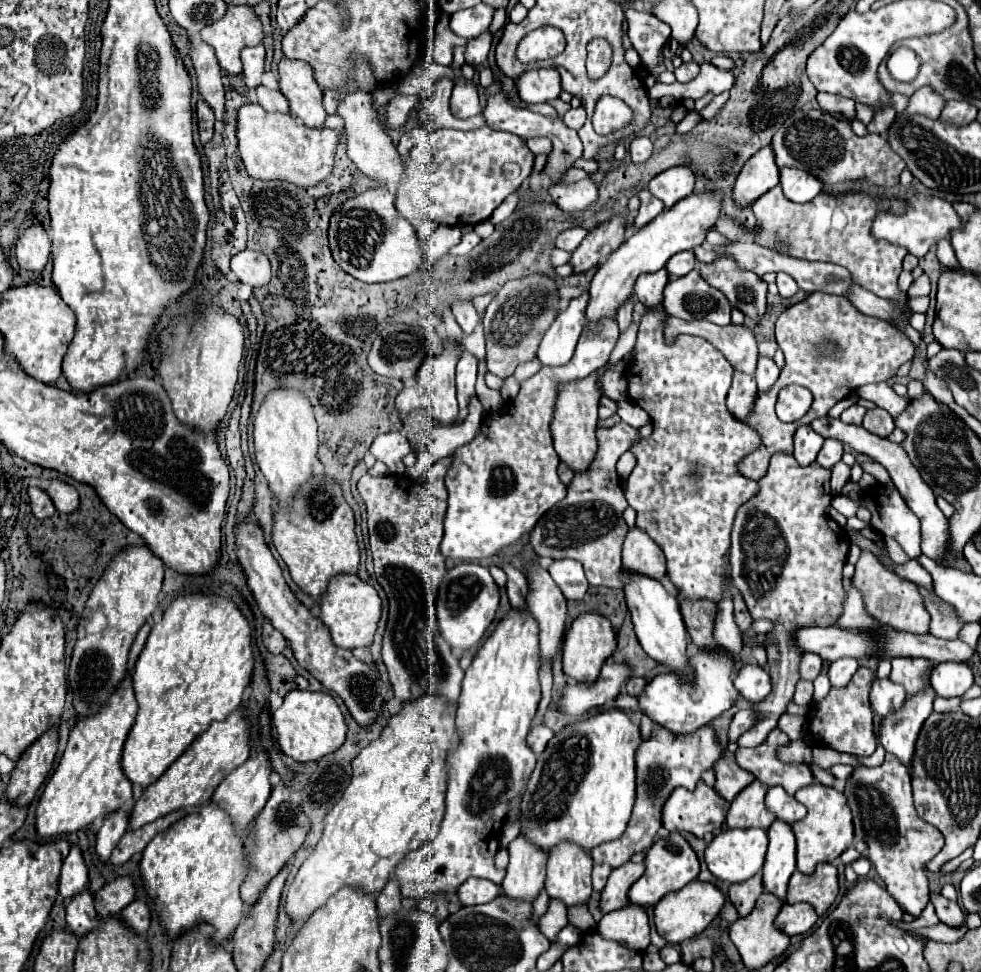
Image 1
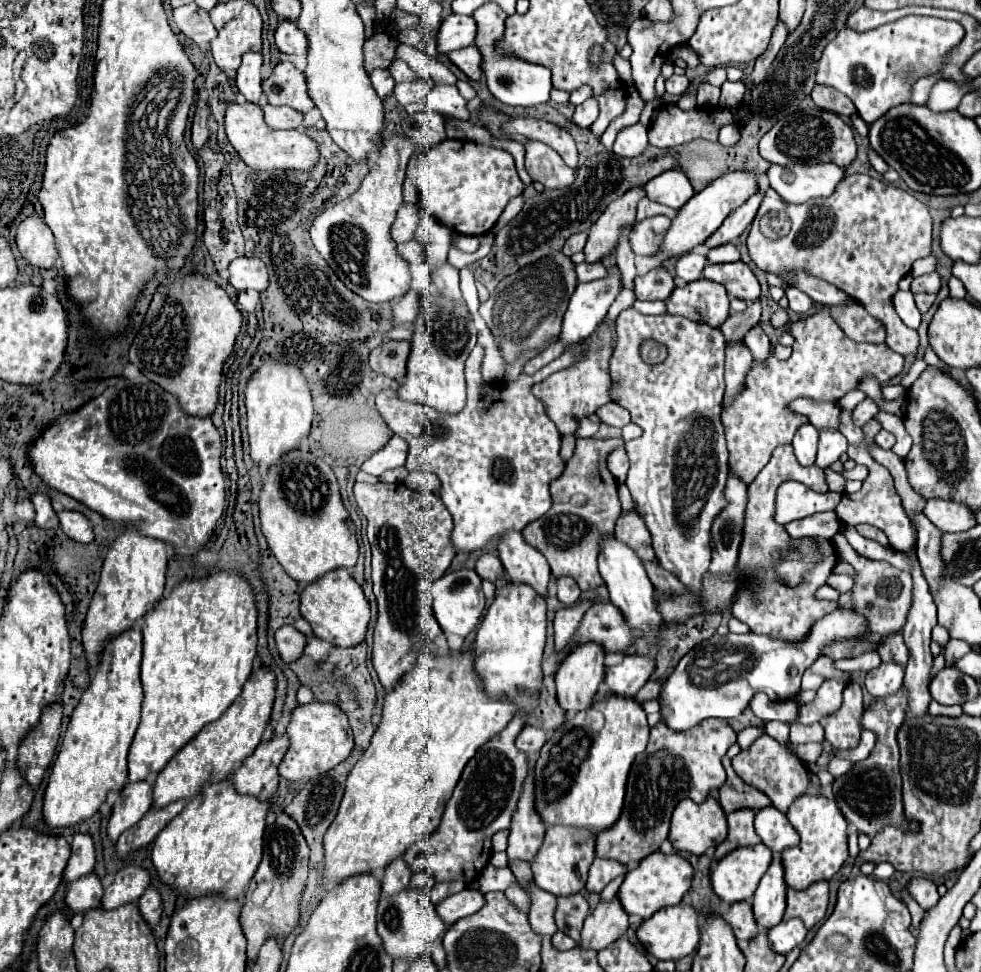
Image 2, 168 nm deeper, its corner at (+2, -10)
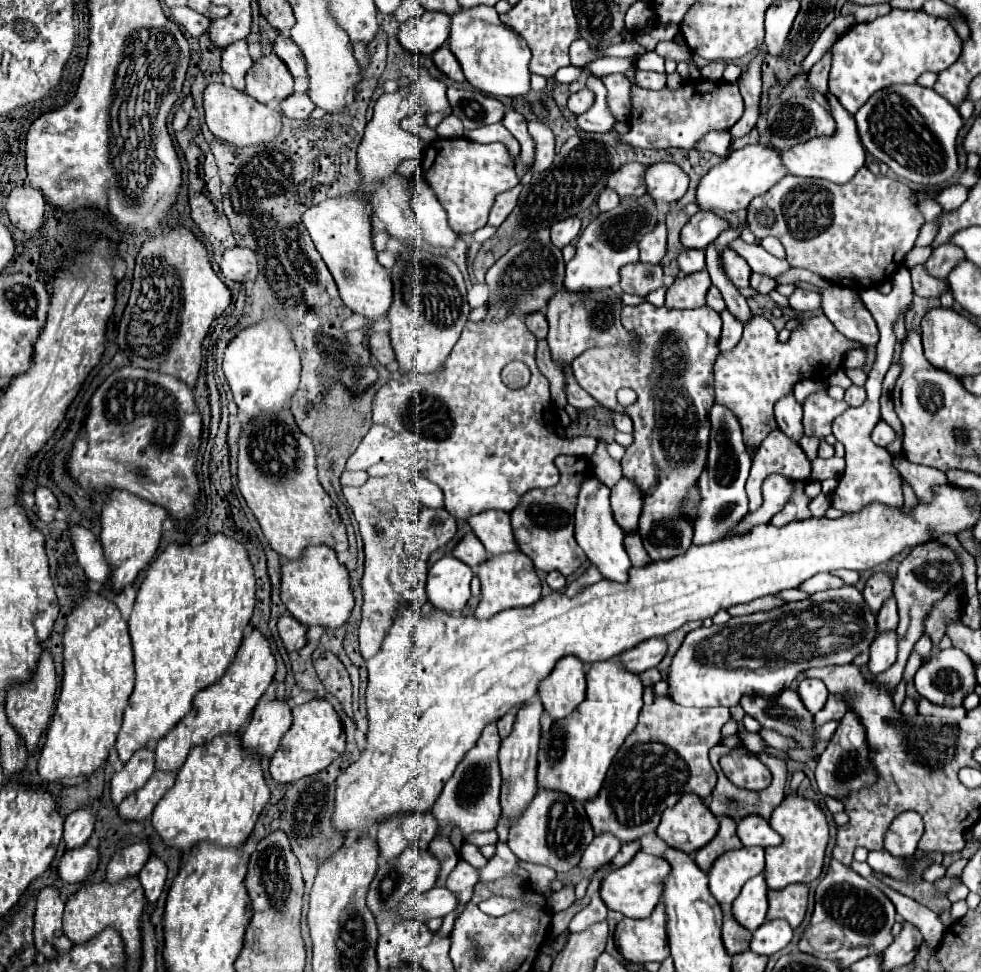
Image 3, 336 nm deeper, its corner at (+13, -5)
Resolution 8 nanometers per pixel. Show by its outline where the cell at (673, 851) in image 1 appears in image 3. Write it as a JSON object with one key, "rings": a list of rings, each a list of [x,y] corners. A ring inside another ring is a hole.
{"rings":[[[639,851],[627,865],[611,871],[601,881],[601,899],[607,905],[607,909],[611,909],[611,911],[619,911],[631,919],[633,917],[643,919],[643,917],[651,915],[655,905],[661,901],[665,875],[669,875],[669,873],[671,873],[671,865],[663,857],[655,857],[655,855],[647,855],[647,853]]]}

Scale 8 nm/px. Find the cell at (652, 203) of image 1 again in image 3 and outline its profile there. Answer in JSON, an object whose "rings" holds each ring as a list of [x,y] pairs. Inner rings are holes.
{"rings":[[[661,219],[653,231],[649,231],[641,241],[639,241],[639,251],[641,251],[641,261],[645,263],[659,263],[665,255],[667,249],[667,231],[665,231],[665,221]]]}

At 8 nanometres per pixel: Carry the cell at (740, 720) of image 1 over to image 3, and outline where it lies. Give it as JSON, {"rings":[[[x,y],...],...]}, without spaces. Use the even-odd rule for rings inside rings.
{"rings":[[[803,679],[798,686],[799,696],[805,707],[816,714],[825,706],[829,694],[825,684],[819,679]],[[807,683],[807,687],[805,687]],[[807,693],[807,697],[805,697]]]}

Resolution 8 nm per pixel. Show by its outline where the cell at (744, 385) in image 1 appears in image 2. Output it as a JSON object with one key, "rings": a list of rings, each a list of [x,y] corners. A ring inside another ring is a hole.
{"rings":[[[730,342],[726,348],[726,394],[724,404],[734,400],[734,396],[740,392],[740,380],[744,380],[748,368],[752,364],[752,354],[744,342]]]}

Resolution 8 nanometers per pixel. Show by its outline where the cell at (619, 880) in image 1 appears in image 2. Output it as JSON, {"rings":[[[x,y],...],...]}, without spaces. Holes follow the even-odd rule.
{"rings":[[[618,898],[608,904],[598,904],[588,918],[584,920],[580,948],[592,948],[600,952],[608,948],[608,944],[622,938],[628,930],[628,914],[620,906]]]}

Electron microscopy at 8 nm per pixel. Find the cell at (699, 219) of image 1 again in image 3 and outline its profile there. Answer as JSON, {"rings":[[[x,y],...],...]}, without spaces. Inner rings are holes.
{"rings":[[[747,145],[739,151],[731,151],[721,163],[709,169],[709,173],[699,181],[697,187],[697,199],[695,203],[699,207],[705,207],[705,211],[721,209],[721,211],[741,211],[747,209],[753,197],[763,195],[773,183],[777,183],[781,177],[785,177],[785,169],[781,167],[779,151],[773,151],[769,145]]]}

